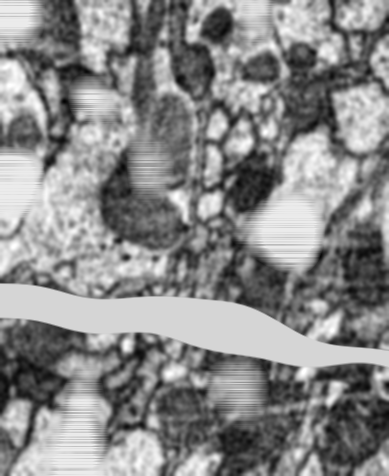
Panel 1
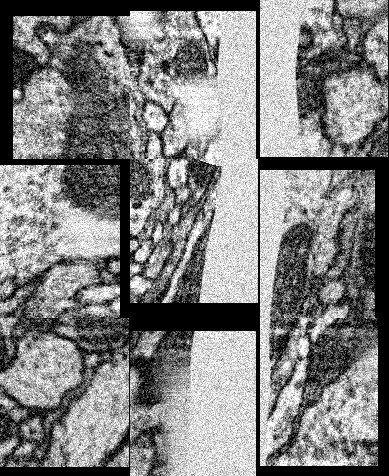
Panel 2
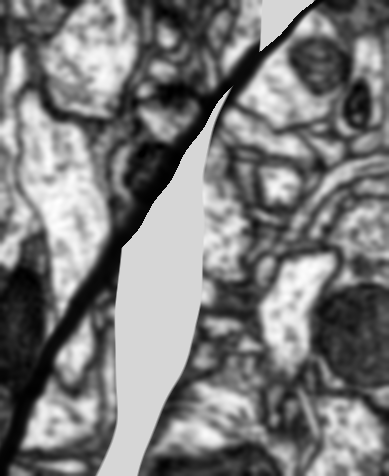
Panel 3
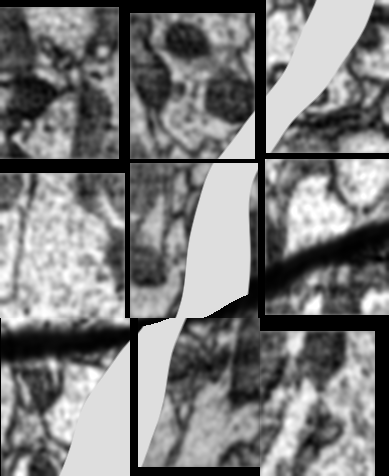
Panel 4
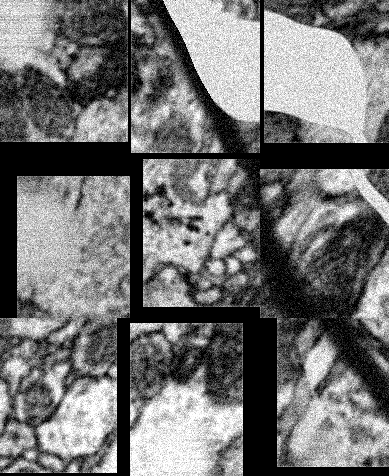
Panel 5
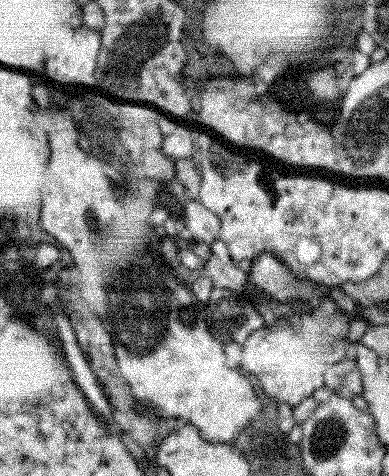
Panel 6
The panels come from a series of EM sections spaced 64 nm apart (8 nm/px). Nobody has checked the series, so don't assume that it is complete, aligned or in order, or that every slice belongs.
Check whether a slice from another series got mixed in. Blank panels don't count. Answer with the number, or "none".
3

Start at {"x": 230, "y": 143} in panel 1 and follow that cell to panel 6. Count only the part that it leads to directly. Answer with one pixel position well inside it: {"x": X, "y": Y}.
{"x": 155, "y": 166}

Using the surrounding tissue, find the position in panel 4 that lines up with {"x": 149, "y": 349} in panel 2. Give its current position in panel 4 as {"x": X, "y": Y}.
{"x": 226, "y": 358}

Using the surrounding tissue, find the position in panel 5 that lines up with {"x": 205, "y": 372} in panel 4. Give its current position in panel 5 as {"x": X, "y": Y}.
{"x": 168, "y": 376}

